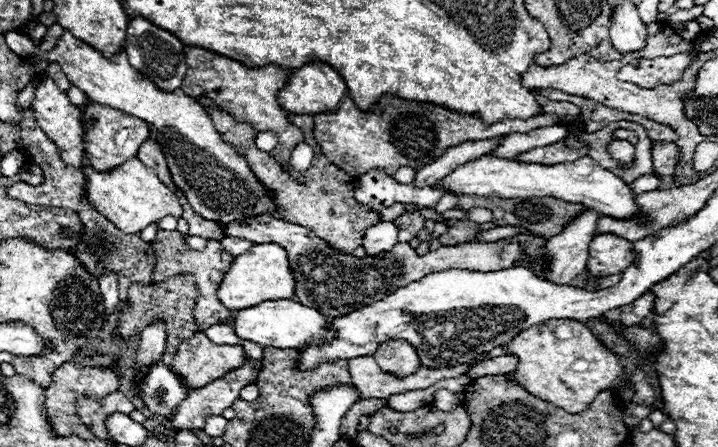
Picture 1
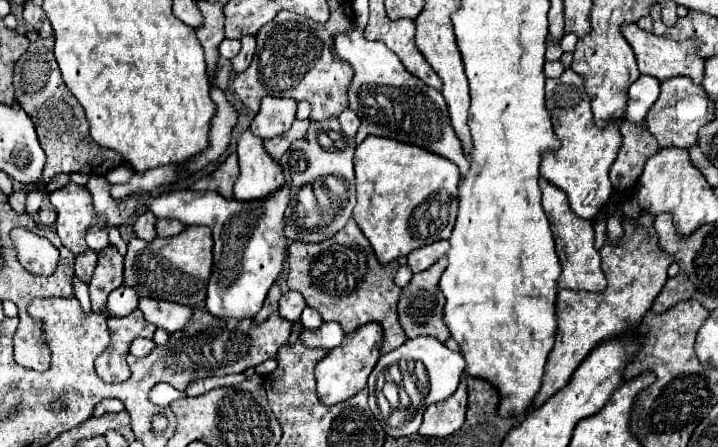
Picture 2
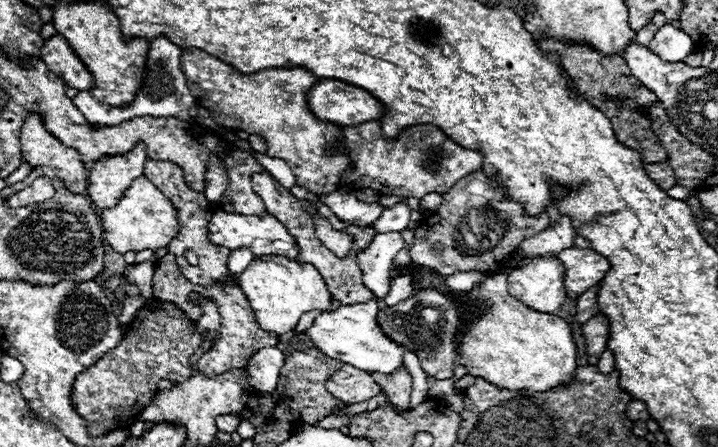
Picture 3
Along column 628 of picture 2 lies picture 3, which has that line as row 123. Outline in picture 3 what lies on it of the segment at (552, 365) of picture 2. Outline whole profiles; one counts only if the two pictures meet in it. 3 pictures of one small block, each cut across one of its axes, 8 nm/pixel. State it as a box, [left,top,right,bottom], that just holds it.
[181,50,352,194]

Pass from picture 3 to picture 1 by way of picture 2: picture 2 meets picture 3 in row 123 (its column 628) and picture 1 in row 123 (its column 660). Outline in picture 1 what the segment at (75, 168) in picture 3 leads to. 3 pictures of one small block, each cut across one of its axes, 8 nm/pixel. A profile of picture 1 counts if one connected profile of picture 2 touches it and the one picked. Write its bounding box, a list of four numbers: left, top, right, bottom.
[32,76,84,168]

